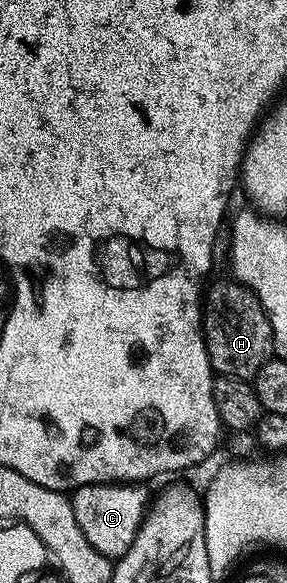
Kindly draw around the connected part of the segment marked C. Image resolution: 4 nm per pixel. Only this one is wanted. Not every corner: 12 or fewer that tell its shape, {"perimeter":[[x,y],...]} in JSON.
{"perimeter":[[89,483],[69,496],[105,559],[128,553],[148,510],[142,485]]}

